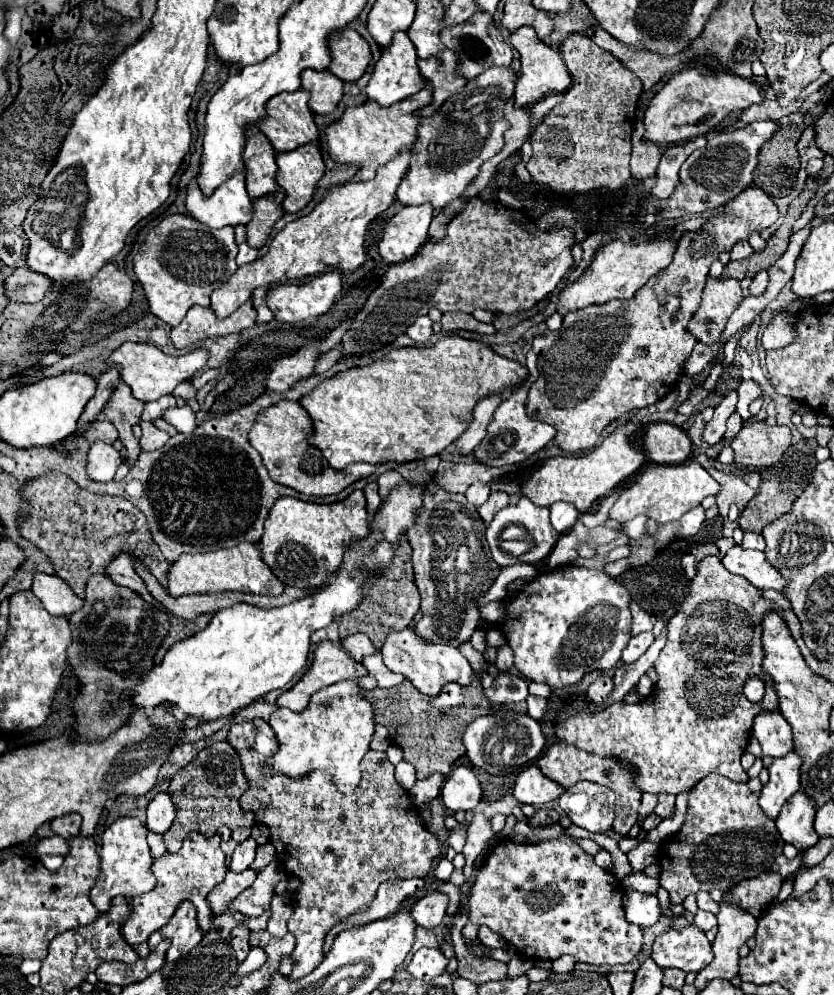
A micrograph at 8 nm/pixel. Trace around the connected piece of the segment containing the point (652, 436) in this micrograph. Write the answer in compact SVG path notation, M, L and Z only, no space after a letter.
M654 422L646 426L646 450L656 464L680 464L690 458L692 440L680 426Z

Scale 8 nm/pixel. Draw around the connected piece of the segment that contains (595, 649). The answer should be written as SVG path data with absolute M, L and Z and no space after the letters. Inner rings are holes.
M560 566L552 572L542 572L536 580L524 586L524 590L506 606L506 616L500 620L500 628L506 634L508 646L514 650L514 664L524 678L544 682L550 688L564 688L582 680L586 672L608 670L620 662L622 650L630 640L630 600L628 590L602 570Z

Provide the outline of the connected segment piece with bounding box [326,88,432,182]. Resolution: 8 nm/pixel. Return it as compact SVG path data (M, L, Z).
M428 88L416 92L414 96L396 102L388 108L382 108L376 102L364 102L360 106L348 108L340 120L332 122L326 128L326 138L328 138L328 154L336 164L354 164L356 166L356 178L358 180L370 180L378 166L386 164L388 160L392 160L402 148L412 146L416 142L416 124L418 118L414 118L412 114L418 108L424 108L426 104L430 104L432 92Z

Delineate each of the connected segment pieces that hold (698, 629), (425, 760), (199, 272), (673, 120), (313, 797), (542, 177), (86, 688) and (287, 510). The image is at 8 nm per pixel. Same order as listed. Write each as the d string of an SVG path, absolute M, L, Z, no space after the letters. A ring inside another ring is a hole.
M718 556L704 558L698 564L698 572L690 584L690 594L686 596L678 614L668 622L670 634L668 634L666 646L662 648L654 664L658 672L658 682L652 694L635 704L628 704L624 701L610 704L602 712L590 712L590 710L584 712L584 708L580 706L582 704L586 706L588 700L584 696L574 696L568 704L564 704L558 710L558 716L554 722L556 738L566 744L576 744L576 748L586 750L590 754L616 758L620 762L624 760L624 764L632 768L634 782L640 788L640 792L678 794L678 792L690 790L708 772L726 776L740 784L748 782L748 774L740 764L740 756L744 754L748 746L752 720L758 712L774 710L778 706L772 680L760 668L762 658L764 658L762 644L760 644L760 628L762 628L760 620L762 620L762 614L768 612L768 608L778 610L786 618L788 628L792 630L792 636L796 638L796 644L804 646L806 642L802 638L800 620L794 616L794 612L784 612L772 600L764 600L760 590L748 584L748 580L728 572L722 566ZM752 674L764 680L766 694L760 702L750 702L742 694L744 680Z
M474 674L470 686L446 684L436 698L424 696L422 692L412 688L412 684L408 684L406 680L396 688L368 690L364 692L364 698L374 708L374 720L388 728L392 744L400 746L404 750L404 760L416 768L418 780L428 778L434 772L448 776L454 762L466 754L462 742L462 734L466 726L474 718L492 712L494 706L484 694L478 674Z
M170 214L152 228L134 256L134 272L140 280L150 312L170 326L178 326L190 306L210 306L210 294L238 268L234 228L212 230L188 214Z
M704 66L700 68L684 68L662 86L660 92L650 100L650 106L644 114L646 138L656 144L672 144L688 138L704 136L710 128L718 126L726 114L732 110L746 110L756 102L762 102L762 90L732 72L708 68L704 74Z
M260 718L244 724L234 724L228 732L228 742L238 750L242 768L250 782L250 788L244 792L244 796L240 796L240 806L250 808L256 814L256 822L262 822L270 828L270 842L276 848L276 858L280 860L282 868L302 880L300 890L290 896L294 914L288 920L288 932L296 936L296 948L292 952L294 970L290 978L304 978L324 960L324 938L334 924L360 910L366 910L376 898L376 890L382 882L392 878L424 878L430 872L432 862L442 854L442 846L438 838L420 824L416 806L414 812L400 806L406 790L394 780L394 764L386 758L386 752L366 752L366 758L362 760L362 780L354 796L348 798L336 792L326 772L312 772L312 776L306 776L304 780L266 774L268 770L264 760L276 750L276 736L272 726Z
M570 34L560 44L560 54L572 74L572 86L566 90L562 102L554 106L532 132L532 158L528 172L540 186L548 186L552 192L590 192L596 188L618 190L630 180L630 152L632 152L632 124L636 116L636 104L642 94L642 80L626 68L608 50L596 46L588 36Z
M94 574L86 586L84 606L70 616L70 628L72 628L74 640L72 640L72 646L68 648L68 664L74 668L74 674L78 676L82 684L80 688L82 696L78 696L74 704L74 712L76 712L74 728L88 738L104 738L112 734L116 728L120 728L130 718L132 708L128 700L126 702L122 700L122 692L140 684L142 676L154 668L156 650L170 630L168 612L162 612L150 602L142 600L138 592L118 586L108 576Z
M354 490L346 500L332 504L312 504L290 496L280 496L264 522L260 540L262 560L282 580L282 584L304 590L324 582L328 572L334 572L344 558L344 548L354 538L368 536L368 512L362 490Z

